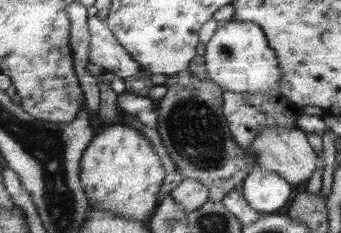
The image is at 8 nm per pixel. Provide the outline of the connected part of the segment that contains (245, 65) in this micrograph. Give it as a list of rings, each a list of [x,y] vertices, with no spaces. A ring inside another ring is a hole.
[[[228,20],[218,24],[204,45],[206,74],[221,89],[239,94],[278,91],[282,79],[278,58],[266,41],[266,34],[255,23]]]

